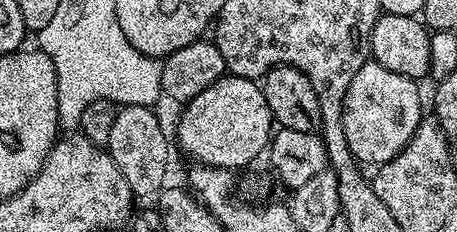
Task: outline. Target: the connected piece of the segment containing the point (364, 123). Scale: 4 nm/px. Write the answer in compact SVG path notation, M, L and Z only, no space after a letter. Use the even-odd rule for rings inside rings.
M376 62L363 65L359 74L355 74L345 95L343 134L347 134L347 146L351 146L351 154L362 165L386 164L409 145L409 139L423 119L421 92L417 88L420 88L418 81L395 74L395 70L387 70L387 66Z

